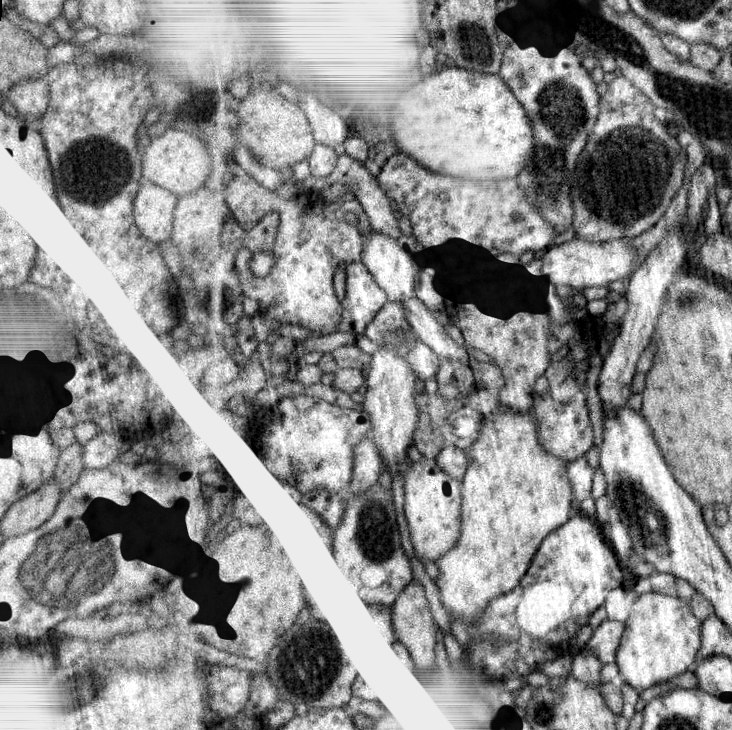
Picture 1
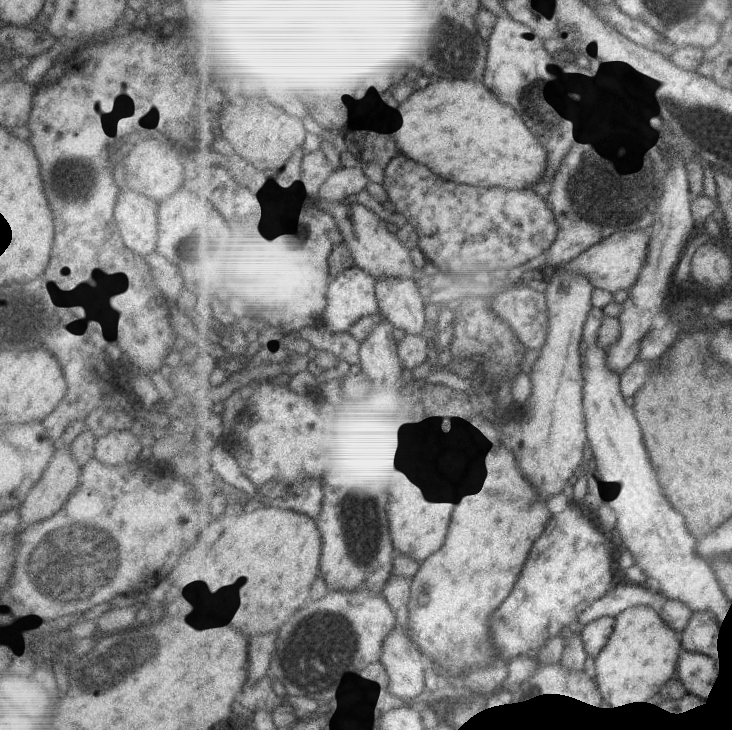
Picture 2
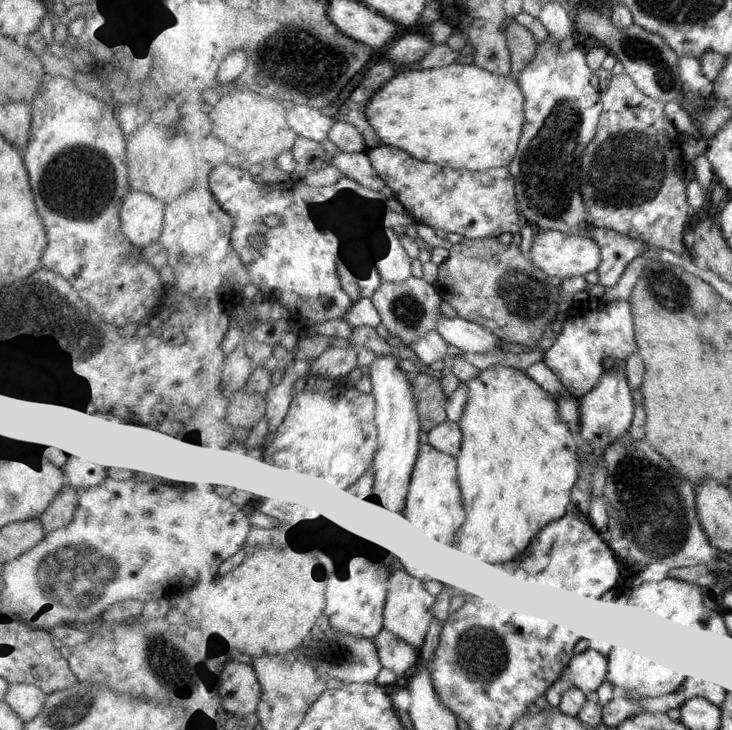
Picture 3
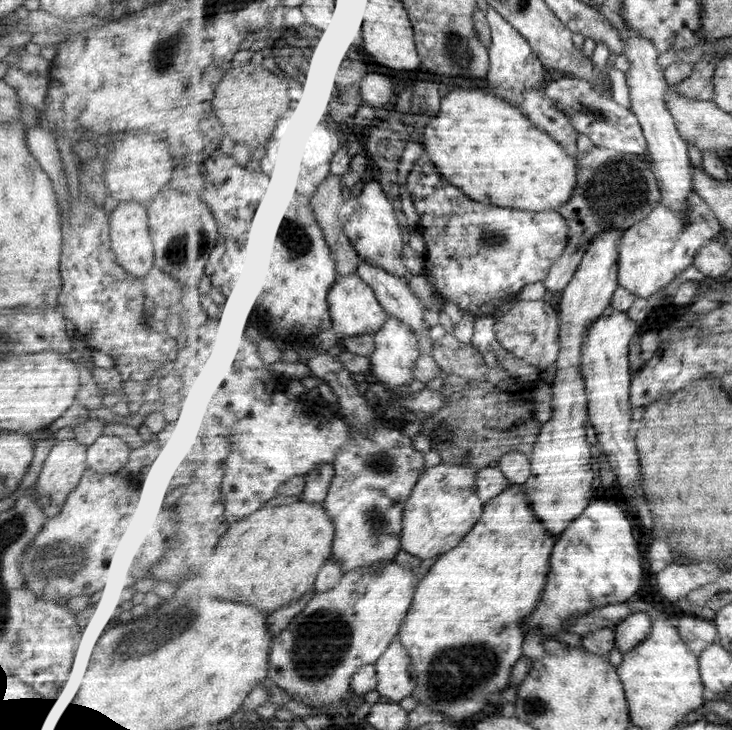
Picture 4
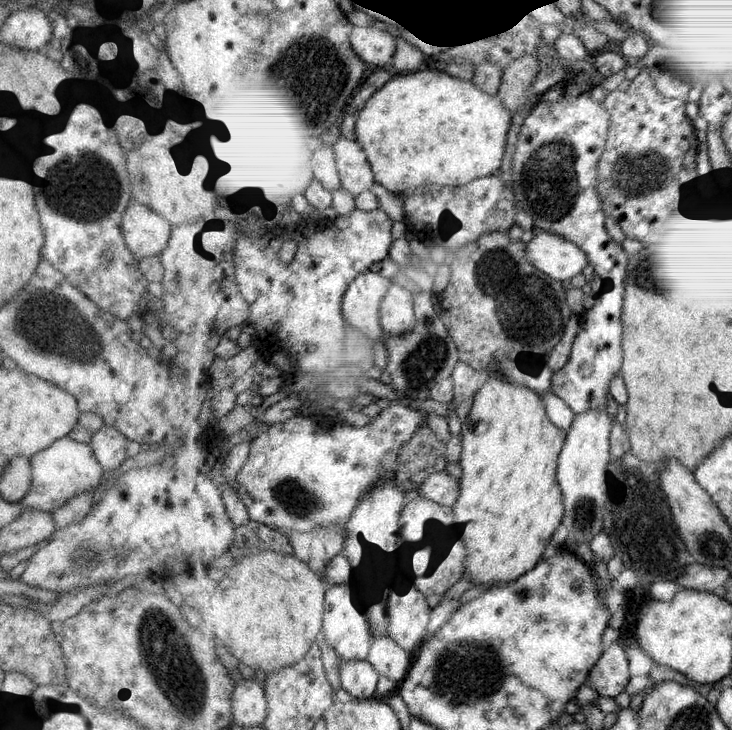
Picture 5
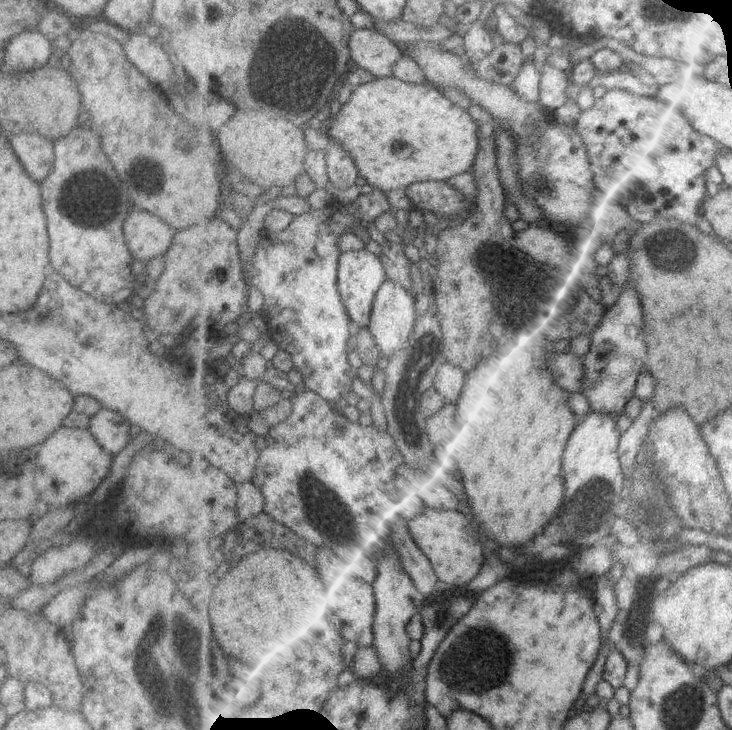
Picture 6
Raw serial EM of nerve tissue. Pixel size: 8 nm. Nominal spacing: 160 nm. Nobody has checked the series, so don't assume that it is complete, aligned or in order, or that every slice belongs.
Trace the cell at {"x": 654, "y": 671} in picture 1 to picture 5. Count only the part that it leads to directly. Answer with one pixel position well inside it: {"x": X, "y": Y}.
{"x": 697, "y": 636}

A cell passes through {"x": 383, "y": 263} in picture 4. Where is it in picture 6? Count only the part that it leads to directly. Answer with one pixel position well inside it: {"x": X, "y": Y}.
{"x": 392, "y": 322}

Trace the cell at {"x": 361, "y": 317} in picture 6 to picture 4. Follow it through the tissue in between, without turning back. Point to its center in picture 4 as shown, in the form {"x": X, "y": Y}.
{"x": 356, "y": 309}

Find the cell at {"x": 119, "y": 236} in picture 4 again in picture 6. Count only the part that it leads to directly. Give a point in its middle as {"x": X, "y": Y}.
{"x": 148, "y": 237}

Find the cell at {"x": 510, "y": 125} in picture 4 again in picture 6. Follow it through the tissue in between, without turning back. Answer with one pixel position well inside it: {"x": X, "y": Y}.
{"x": 401, "y": 133}

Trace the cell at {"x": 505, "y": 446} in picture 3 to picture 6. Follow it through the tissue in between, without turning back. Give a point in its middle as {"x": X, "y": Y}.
{"x": 511, "y": 440}

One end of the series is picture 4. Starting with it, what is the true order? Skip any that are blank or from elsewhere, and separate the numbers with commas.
4, 2, 1, 3, 5, 6

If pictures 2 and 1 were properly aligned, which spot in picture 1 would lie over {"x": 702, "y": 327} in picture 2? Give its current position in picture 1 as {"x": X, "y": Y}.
{"x": 709, "y": 322}

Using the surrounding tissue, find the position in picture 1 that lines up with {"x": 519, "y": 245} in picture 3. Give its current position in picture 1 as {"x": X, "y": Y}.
{"x": 524, "y": 256}

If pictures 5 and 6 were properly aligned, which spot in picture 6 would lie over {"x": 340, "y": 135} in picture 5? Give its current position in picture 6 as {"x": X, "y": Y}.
{"x": 329, "y": 126}

